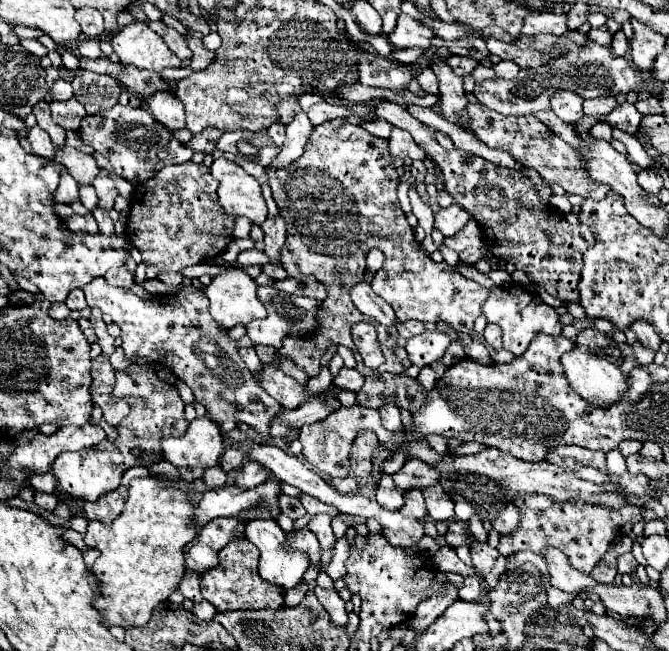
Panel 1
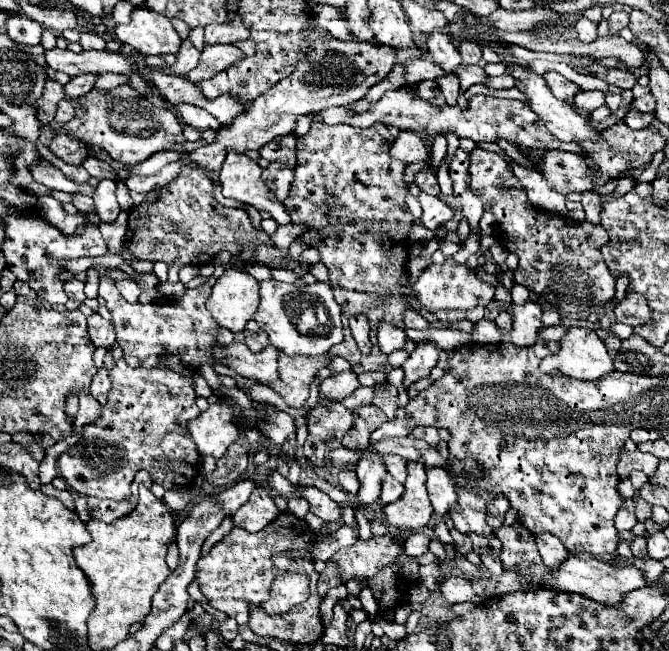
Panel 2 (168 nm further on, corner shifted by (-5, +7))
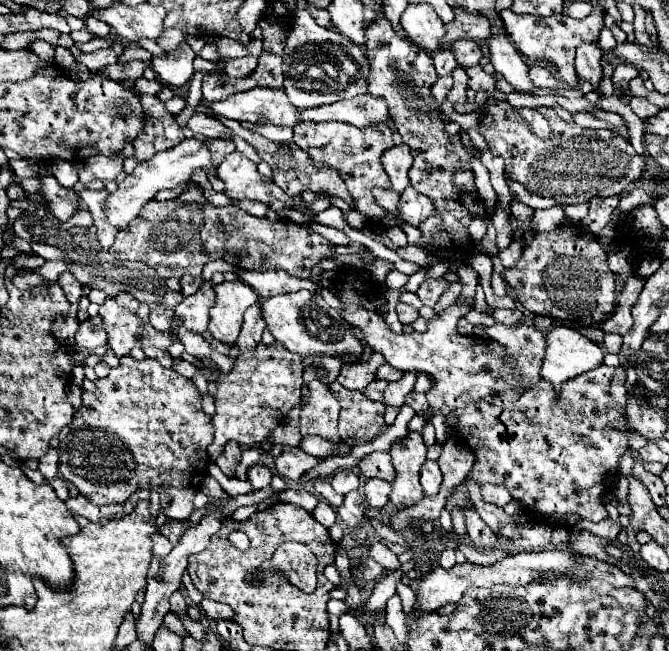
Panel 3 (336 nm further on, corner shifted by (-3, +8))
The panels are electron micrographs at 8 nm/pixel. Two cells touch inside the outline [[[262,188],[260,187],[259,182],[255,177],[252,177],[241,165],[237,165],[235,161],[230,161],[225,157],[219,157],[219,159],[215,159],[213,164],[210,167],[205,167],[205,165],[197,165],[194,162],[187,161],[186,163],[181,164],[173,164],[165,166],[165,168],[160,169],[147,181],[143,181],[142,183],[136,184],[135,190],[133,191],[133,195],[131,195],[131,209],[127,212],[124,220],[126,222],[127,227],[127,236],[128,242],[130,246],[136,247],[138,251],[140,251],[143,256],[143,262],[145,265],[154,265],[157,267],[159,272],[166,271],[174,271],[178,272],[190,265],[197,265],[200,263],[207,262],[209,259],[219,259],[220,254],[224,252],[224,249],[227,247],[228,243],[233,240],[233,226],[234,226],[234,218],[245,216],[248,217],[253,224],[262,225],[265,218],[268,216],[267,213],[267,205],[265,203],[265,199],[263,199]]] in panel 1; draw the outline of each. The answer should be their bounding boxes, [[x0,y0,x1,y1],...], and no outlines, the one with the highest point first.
[[210,157,268,225],[124,161,234,272]]

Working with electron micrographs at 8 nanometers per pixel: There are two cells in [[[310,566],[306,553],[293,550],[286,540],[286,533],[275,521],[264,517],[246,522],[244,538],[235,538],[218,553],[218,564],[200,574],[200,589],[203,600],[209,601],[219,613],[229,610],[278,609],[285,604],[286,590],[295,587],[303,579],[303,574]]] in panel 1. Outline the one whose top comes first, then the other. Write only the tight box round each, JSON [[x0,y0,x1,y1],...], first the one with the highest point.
[[244,517,310,590],[200,538,286,613]]

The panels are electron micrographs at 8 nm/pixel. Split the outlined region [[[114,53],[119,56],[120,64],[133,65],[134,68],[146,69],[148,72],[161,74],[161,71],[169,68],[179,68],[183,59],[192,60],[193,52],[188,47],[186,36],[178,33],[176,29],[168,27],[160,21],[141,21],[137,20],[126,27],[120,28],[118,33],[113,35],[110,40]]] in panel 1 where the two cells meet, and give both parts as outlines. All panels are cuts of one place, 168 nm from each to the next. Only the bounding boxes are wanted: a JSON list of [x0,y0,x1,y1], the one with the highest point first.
[[110,20,181,74],[148,20,193,61]]

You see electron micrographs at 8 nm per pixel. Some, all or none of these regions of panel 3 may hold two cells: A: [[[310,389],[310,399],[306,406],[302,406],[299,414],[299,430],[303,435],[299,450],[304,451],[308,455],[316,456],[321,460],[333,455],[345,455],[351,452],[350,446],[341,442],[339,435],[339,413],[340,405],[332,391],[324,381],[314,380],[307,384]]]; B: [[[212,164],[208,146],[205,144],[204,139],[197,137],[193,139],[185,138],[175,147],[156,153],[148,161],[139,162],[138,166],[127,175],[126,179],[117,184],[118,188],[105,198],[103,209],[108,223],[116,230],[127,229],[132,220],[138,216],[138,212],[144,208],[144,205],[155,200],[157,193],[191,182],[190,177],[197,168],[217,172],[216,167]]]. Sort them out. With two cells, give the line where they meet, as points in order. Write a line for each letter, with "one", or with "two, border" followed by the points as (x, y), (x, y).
A: two, border (303, 436), (318, 435), (327, 440), (340, 442)
B: one

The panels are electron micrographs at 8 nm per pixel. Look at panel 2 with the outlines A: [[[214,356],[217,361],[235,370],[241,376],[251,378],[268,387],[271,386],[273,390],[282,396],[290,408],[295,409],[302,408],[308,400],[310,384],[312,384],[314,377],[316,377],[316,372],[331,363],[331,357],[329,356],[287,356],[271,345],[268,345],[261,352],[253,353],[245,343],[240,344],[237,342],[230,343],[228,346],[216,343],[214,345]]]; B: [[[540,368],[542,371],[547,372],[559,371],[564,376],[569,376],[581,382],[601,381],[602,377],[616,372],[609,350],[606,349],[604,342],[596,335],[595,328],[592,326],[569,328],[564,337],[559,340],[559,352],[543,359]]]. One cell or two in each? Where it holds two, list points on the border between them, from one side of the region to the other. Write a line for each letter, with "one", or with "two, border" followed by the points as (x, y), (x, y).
A: two, border (278, 350), (276, 352), (276, 364), (279, 375), (270, 385)
B: one

